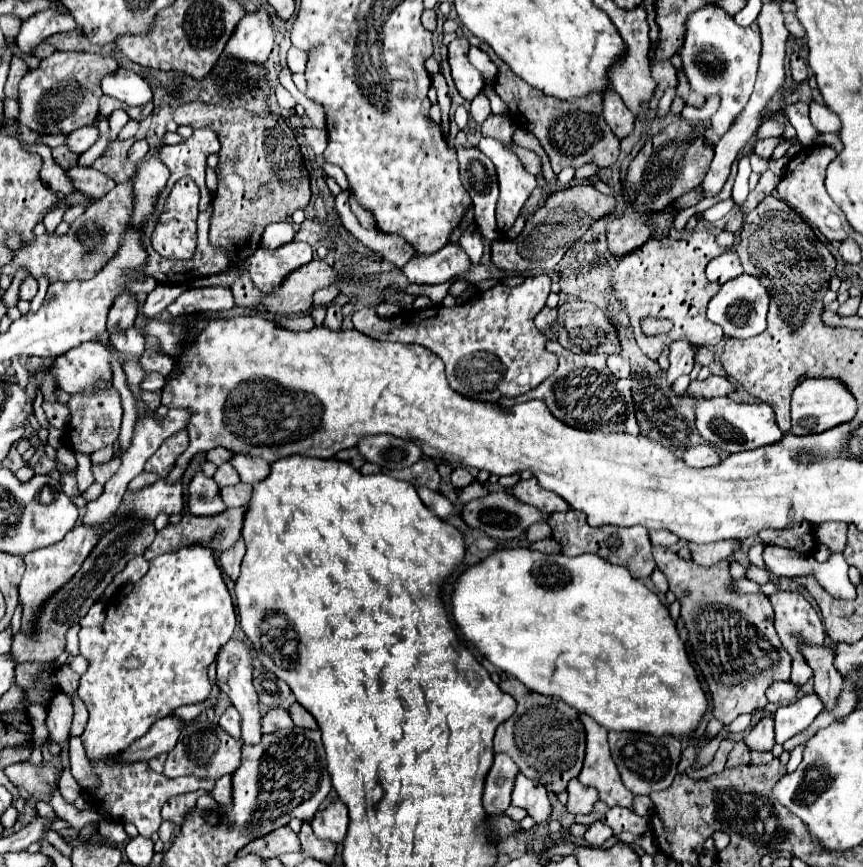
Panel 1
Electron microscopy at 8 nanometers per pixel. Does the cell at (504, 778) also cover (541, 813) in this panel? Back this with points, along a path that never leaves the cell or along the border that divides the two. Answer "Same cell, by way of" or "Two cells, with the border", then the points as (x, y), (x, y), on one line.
Two cells, with the border (511, 804), (511, 796), (513, 795), (514, 783), (517, 779), (519, 772)

